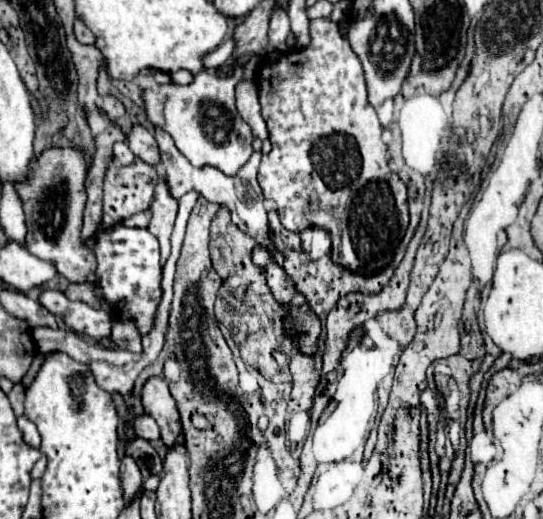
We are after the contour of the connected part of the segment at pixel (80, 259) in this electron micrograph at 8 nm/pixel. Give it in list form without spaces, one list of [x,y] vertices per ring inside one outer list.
[[[48,149],[32,163],[30,179],[18,185],[18,193],[22,197],[28,221],[26,249],[40,259],[54,261],[58,273],[62,273],[72,283],[88,281],[92,285],[98,285],[98,277],[94,277],[94,253],[90,253],[90,247],[80,239],[82,211],[86,201],[86,173],[88,165],[84,151]]]

